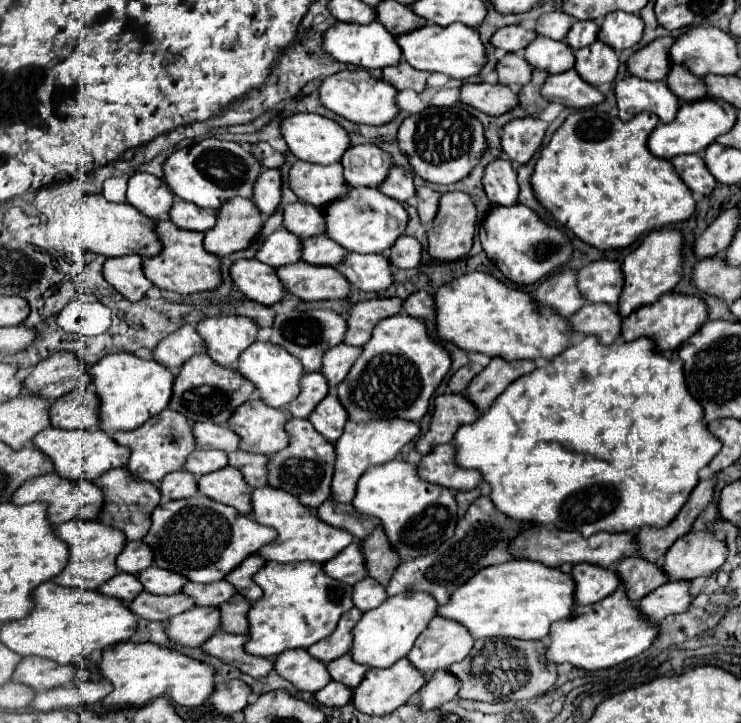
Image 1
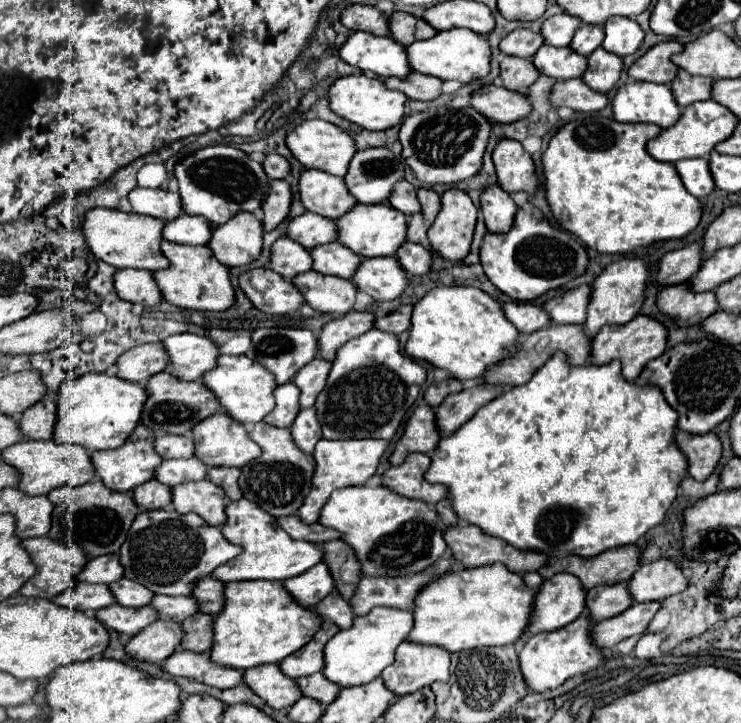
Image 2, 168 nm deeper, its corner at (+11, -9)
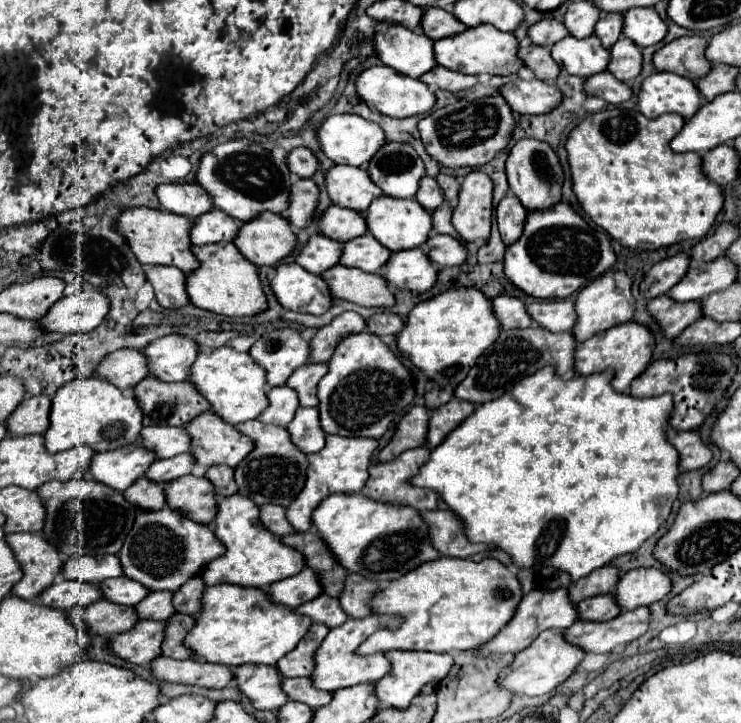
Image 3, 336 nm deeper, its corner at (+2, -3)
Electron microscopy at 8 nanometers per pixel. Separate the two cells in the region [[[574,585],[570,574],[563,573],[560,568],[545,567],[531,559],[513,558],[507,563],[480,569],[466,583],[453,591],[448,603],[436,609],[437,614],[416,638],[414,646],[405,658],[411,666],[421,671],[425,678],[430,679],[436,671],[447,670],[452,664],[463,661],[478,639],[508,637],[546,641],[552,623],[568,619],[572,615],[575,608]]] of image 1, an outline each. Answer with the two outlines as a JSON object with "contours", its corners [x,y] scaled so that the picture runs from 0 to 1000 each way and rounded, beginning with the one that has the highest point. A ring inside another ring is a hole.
{"contours":[[[[692,772],[684,779],[673,779],[664,781],[663,784],[648,787],[640,797],[634,798],[629,806],[621,809],[615,813],[615,817],[611,817],[607,823],[607,830],[599,837],[594,837],[588,842],[588,848],[592,855],[601,855],[609,858],[610,860],[619,862],[622,866],[626,866],[633,878],[637,878],[640,885],[652,884],[652,882],[675,882],[686,881],[702,885],[733,885],[737,887],[742,873],[745,862],[761,856],[767,856],[773,848],[776,841],[775,834],[775,804],[769,794],[760,793],[756,790],[756,786],[735,784],[731,779],[725,776],[718,776],[717,773],[696,773]]],[[[588,849],[561,882],[547,910],[574,938],[580,939],[588,928],[603,927],[610,918],[625,914],[640,889],[641,885],[626,866],[592,855]]]]}

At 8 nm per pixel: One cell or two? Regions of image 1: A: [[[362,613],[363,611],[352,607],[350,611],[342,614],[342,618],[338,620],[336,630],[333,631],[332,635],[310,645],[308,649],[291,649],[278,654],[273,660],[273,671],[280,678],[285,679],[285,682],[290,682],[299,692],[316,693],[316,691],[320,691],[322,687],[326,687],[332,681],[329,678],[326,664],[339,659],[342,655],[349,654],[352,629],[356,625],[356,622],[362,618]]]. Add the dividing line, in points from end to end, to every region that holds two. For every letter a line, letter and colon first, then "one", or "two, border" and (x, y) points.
A: two, border (307, 649), (312, 656), (325, 664)

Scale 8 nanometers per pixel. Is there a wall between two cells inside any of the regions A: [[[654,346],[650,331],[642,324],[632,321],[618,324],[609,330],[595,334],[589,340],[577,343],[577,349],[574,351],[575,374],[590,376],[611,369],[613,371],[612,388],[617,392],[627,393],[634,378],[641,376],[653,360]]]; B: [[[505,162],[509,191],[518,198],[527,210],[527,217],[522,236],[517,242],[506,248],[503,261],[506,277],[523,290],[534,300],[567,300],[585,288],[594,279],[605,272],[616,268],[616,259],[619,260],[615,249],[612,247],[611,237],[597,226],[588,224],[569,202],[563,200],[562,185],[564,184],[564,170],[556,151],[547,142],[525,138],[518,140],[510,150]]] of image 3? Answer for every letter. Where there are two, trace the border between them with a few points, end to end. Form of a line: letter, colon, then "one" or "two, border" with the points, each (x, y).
A: one
B: two, border (563, 200), (543, 210), (535, 209), (527, 212)

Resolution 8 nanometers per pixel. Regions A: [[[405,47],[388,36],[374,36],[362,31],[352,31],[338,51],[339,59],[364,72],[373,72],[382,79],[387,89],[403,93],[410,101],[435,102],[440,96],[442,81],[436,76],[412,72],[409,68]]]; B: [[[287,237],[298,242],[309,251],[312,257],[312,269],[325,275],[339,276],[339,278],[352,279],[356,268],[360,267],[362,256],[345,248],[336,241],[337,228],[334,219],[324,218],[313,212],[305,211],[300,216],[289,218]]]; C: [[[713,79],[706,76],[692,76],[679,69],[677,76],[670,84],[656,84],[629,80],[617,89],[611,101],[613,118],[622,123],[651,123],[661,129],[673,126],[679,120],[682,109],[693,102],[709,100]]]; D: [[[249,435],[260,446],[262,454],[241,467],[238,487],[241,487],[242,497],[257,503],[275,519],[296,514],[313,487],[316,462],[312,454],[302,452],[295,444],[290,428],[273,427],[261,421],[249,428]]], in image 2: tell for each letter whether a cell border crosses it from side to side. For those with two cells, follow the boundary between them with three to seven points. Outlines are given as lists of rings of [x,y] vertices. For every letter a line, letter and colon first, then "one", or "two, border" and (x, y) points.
A: two, border (412, 72), (403, 78), (391, 75), (382, 79)
B: two, border (335, 241), (331, 240), (321, 243), (308, 250)
C: two, border (670, 84), (672, 96), (681, 109)
D: one

